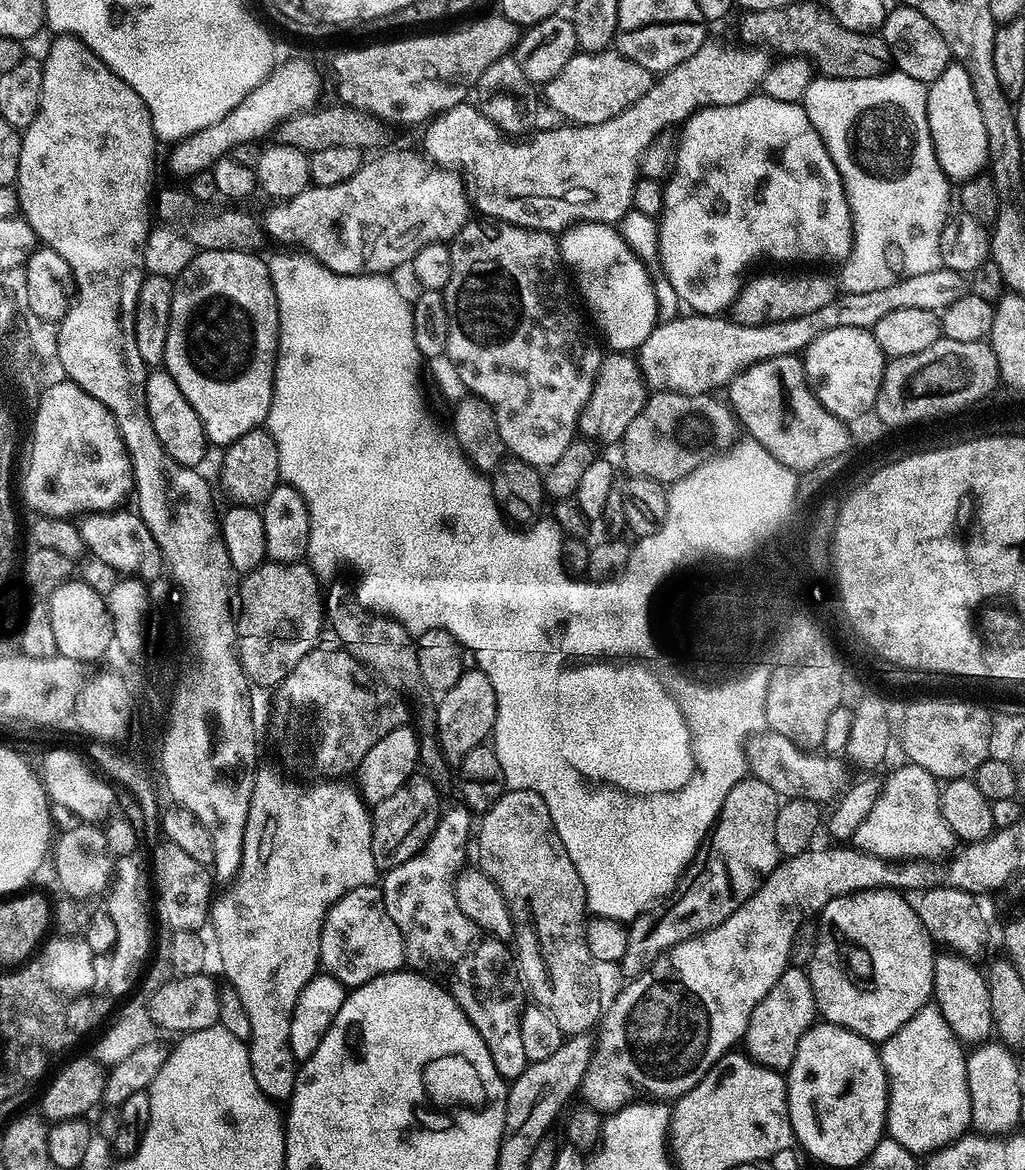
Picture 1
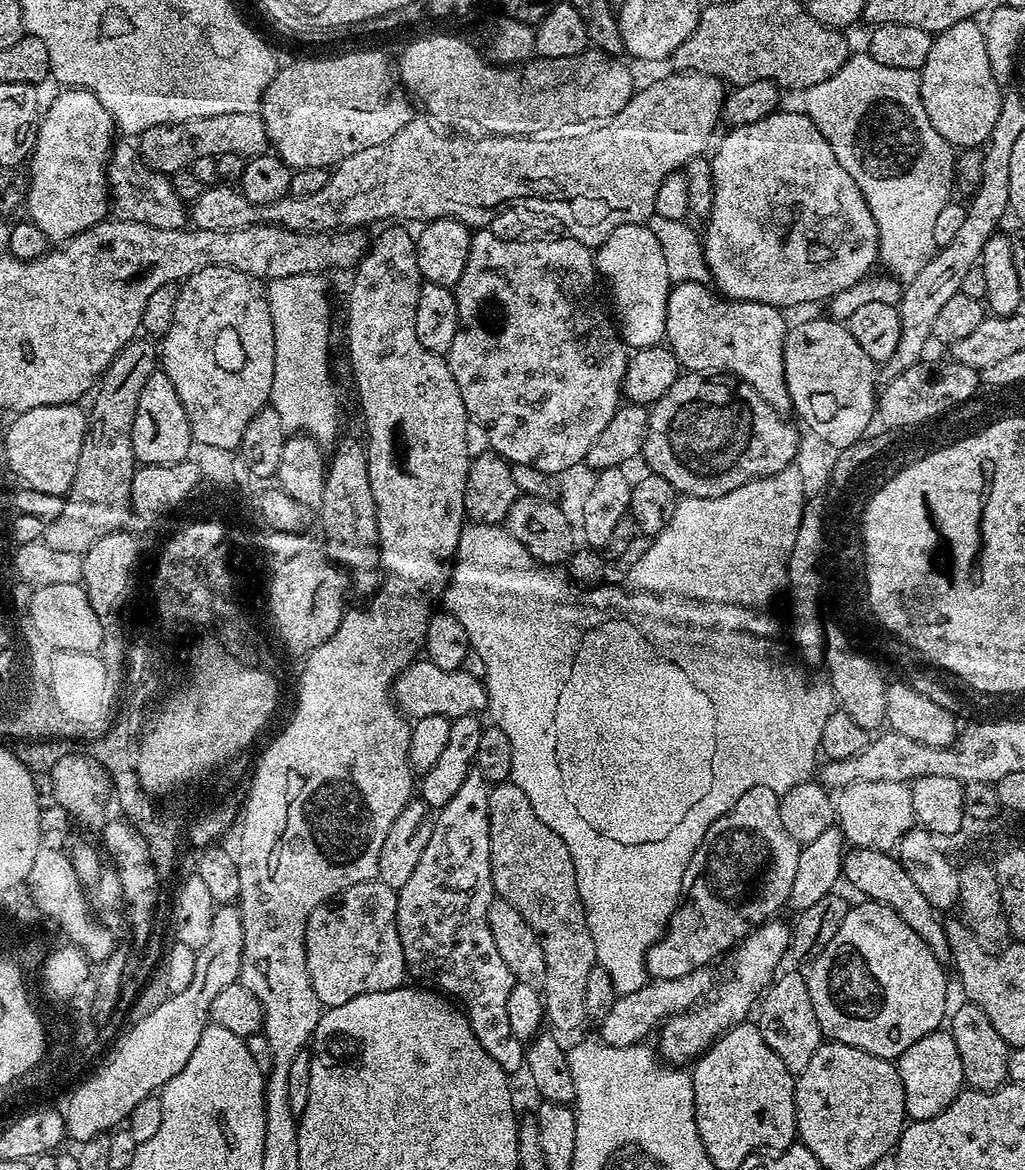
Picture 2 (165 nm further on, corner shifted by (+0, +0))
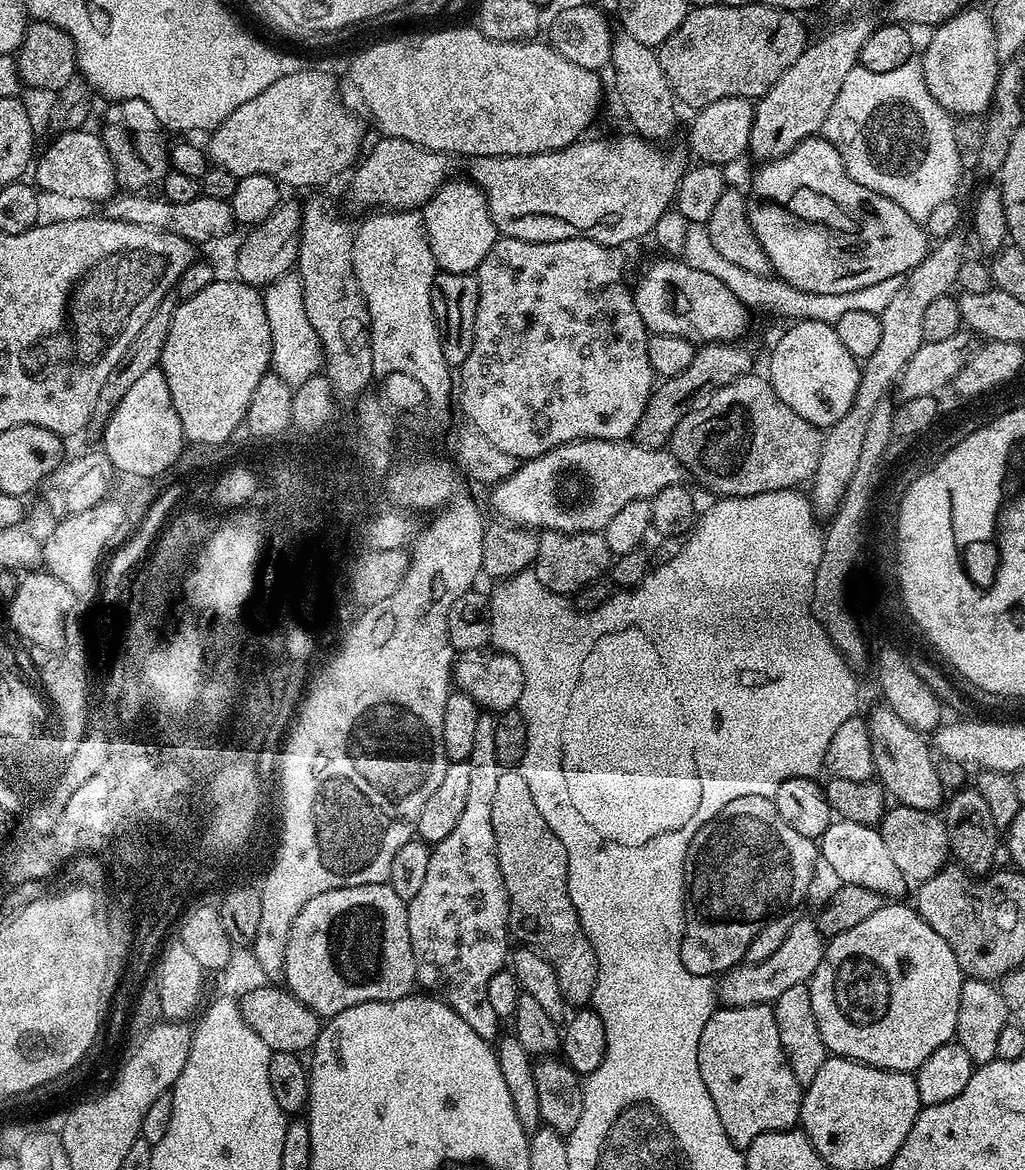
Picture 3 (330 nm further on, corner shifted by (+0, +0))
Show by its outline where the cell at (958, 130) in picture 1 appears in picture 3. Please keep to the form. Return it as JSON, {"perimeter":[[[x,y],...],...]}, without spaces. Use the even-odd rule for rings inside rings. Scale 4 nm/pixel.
{"perimeter":[[[965,7],[963,10],[951,16],[943,24],[935,25],[932,37],[924,48],[924,56],[920,65],[926,78],[926,86],[930,94],[942,107],[953,117],[978,116],[983,117],[987,113],[994,98],[995,84],[998,82],[1002,62],[996,53],[994,46],[994,30],[992,29],[992,18],[987,11],[980,8]]]}

